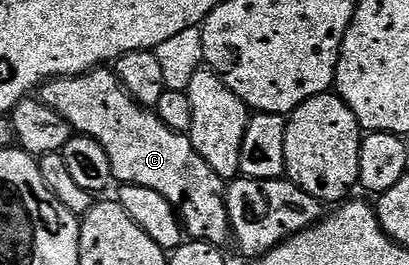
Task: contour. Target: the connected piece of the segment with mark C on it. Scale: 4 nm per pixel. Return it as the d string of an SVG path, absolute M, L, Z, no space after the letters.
M94 69L86 71L83 75L67 75L59 79L50 79L48 83L42 83L39 88L39 98L41 102L46 103L51 109L55 109L55 113L59 113L59 117L63 117L73 127L74 132L79 135L85 135L89 139L93 139L99 145L103 145L103 149L107 153L107 161L111 161L111 169L113 170L113 178L118 184L124 185L134 183L143 189L155 189L155 193L159 193L163 197L167 197L167 201L177 211L181 220L182 228L187 232L190 240L198 243L210 243L216 247L224 248L225 242L230 242L231 228L229 225L229 214L227 213L227 205L225 204L225 192L227 190L226 180L219 177L219 173L215 173L215 169L211 169L211 165L207 165L207 161L203 161L203 157L199 157L199 153L195 149L195 145L189 139L188 135L180 135L178 131L167 129L167 125L163 125L163 121L152 110L146 109L141 104L134 101L125 90L120 79L109 69Z

